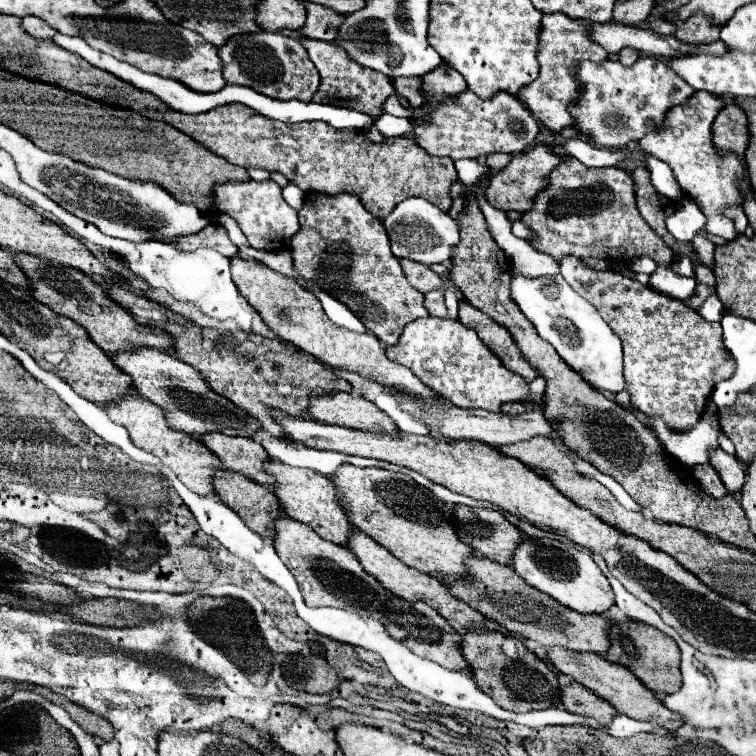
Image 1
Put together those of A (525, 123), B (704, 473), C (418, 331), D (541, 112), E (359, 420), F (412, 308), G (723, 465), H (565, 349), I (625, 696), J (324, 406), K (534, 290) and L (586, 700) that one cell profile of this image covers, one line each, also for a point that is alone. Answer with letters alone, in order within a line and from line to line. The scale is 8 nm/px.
A
B
C
D
E J
F
G
H K
I
L

